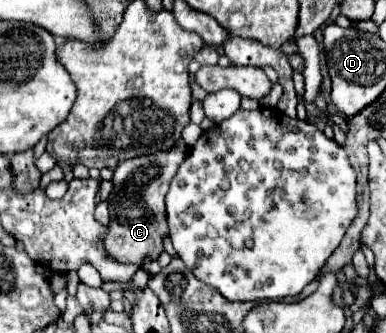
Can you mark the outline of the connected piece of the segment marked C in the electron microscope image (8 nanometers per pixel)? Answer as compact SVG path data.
M174 145L170 151L158 151L154 155L142 155L142 157L134 157L128 161L120 161L114 169L114 191L110 197L110 231L106 235L106 251L122 261L122 263L134 263L134 265L142 265L142 259L148 255L152 259L156 259L162 253L162 239L168 235L168 227L166 227L166 209L164 209L164 195L168 191L170 179L176 175L176 169L180 167L180 163L186 159L188 155L188 147L186 145Z

